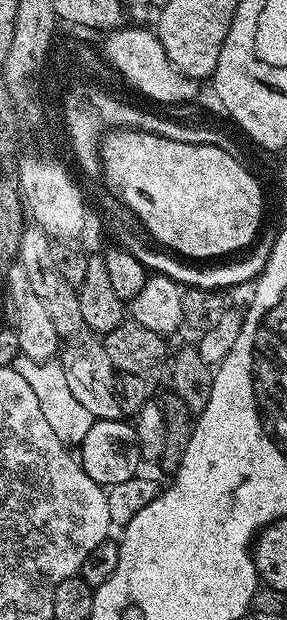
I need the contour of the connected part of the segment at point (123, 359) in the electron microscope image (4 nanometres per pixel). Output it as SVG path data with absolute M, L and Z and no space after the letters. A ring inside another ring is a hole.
M128 319L103 338L103 344L115 373L115 388L118 390L121 411L124 415L135 415L142 411L146 402L157 395L156 388L160 380L166 377L166 362L170 357L170 348L161 334L150 331L150 327L137 325Z

